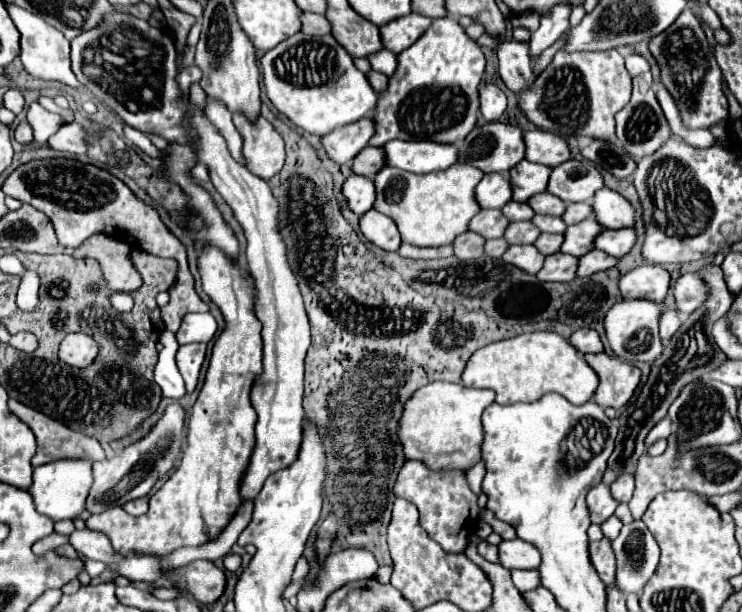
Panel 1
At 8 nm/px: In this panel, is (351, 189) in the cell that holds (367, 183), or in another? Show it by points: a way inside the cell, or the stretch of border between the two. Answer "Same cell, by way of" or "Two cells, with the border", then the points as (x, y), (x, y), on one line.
Same cell, by way of (358, 184)

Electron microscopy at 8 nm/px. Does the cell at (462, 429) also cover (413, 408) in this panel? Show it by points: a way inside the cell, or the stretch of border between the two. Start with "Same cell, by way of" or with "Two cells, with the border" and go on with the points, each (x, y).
Same cell, by way of (444, 407)

